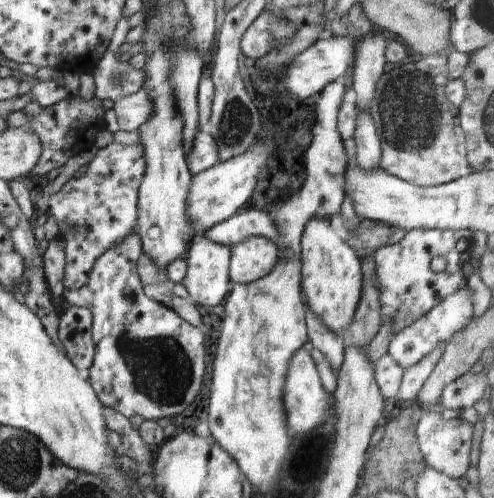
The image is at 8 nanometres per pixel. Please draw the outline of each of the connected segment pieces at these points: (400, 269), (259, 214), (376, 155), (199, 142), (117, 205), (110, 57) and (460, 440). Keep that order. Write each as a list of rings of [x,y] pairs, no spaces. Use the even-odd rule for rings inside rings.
[[[413,229],[406,232],[406,236],[404,236],[404,238],[402,238],[402,240],[400,240],[400,242],[398,242],[397,244],[392,244],[392,246],[385,245],[384,247],[378,248],[374,252],[373,258],[376,264],[377,278],[379,279],[378,282],[380,282],[380,289],[379,289],[380,292],[379,299],[381,304],[380,316],[382,317],[382,324],[388,324],[388,322],[392,322],[392,324],[394,324],[394,334],[398,334],[398,332],[404,330],[404,328],[406,328],[406,326],[408,326],[409,324],[414,324],[416,320],[422,318],[422,316],[424,316],[430,309],[434,308],[434,306],[438,306],[438,304],[440,304],[440,302],[445,300],[448,296],[451,296],[454,292],[457,292],[461,287],[465,287],[467,278],[469,278],[473,273],[475,273],[475,271],[478,270],[477,269],[478,262],[476,258],[474,258],[474,251],[473,251],[474,246],[472,243],[468,247],[467,252],[464,252],[464,250],[456,250],[456,244],[460,239],[460,235],[461,234],[459,234],[457,231],[446,231],[446,230],[437,230],[437,229],[429,229],[429,230]],[[435,256],[443,256],[448,260],[447,269],[444,270],[443,273],[435,274],[431,270],[430,267],[431,261]],[[464,262],[470,263],[471,266],[473,267],[473,270],[471,271],[471,274],[468,277],[466,277],[464,273]]]
[[[248,208],[206,230],[202,237],[228,247],[235,246],[251,237],[268,238],[276,245],[280,241],[277,225],[269,212],[264,209]]]
[[[359,111],[357,128],[353,135],[357,146],[354,163],[363,172],[370,173],[381,166],[382,146],[373,119],[368,111]]]
[[[208,130],[198,132],[192,149],[187,155],[187,166],[192,176],[209,170],[219,162],[217,143]]]
[[[112,143],[99,150],[92,162],[88,164],[88,171],[82,177],[74,176],[69,183],[57,194],[38,195],[33,204],[58,222],[60,233],[65,240],[66,265],[63,284],[65,288],[79,290],[88,285],[89,275],[95,266],[95,261],[105,252],[120,245],[138,226],[139,187],[145,174],[144,146],[142,144],[126,146]]]
[[[112,50],[105,52],[92,72],[95,84],[95,97],[118,101],[143,89],[145,72],[136,70],[129,62],[120,62]]]
[[[424,410],[416,426],[416,438],[425,464],[450,478],[464,478],[470,466],[473,424],[458,417],[446,420],[440,413]]]

